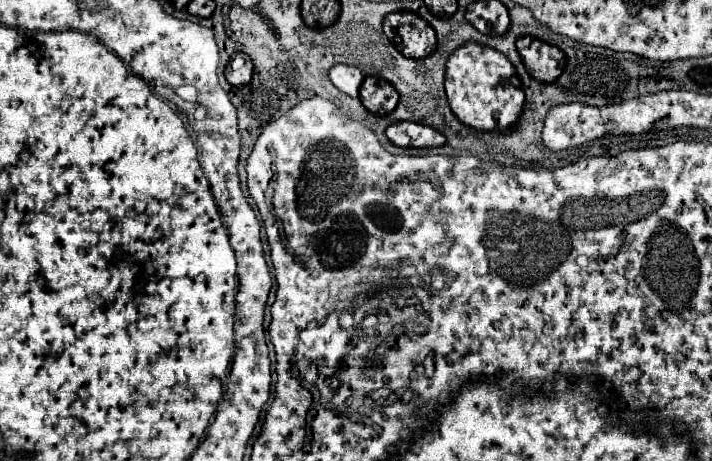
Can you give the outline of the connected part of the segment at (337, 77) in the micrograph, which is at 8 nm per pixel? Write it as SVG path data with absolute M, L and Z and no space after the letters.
M335 65L329 69L331 83L349 97L359 97L359 87L363 85L363 73L353 65Z

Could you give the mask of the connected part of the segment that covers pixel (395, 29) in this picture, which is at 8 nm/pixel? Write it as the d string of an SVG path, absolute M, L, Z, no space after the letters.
M397 11L387 15L383 31L391 43L399 43L399 51L411 59L423 59L435 53L437 37L433 27L411 11Z

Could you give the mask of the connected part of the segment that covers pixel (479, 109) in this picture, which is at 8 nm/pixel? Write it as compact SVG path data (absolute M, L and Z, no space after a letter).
M467 43L459 47L447 61L445 91L453 115L461 123L477 131L511 133L525 107L525 95L515 67L503 53L481 47L477 43Z

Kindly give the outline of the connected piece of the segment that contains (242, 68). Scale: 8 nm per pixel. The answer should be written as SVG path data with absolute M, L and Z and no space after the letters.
M237 53L229 61L229 65L225 69L225 77L233 87L245 87L253 79L253 63L251 63L251 59L247 55L243 55L243 53Z

